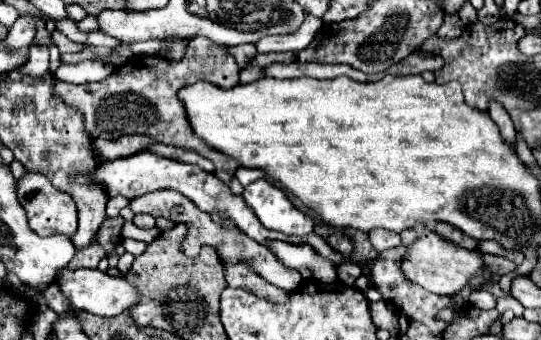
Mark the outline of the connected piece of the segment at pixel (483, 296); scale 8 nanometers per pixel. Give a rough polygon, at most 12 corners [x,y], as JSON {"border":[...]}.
{"border":[[471,291],[469,303],[479,309],[493,309],[495,297],[489,291]]}

